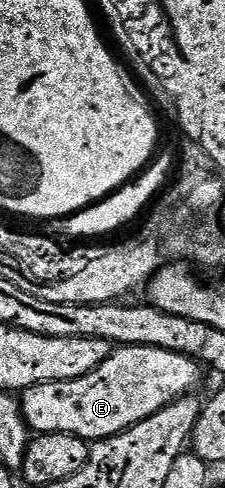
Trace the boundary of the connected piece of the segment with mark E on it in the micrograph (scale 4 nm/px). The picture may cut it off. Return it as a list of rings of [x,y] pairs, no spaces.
[[[121,347],[114,350],[109,359],[103,361],[103,365],[83,377],[59,379],[56,383],[41,383],[38,387],[30,387],[19,399],[21,415],[33,433],[67,433],[78,435],[86,441],[110,439],[112,435],[118,435],[139,421],[159,413],[181,396],[190,394],[194,390],[193,386],[201,379],[200,370],[202,368],[196,359],[188,359],[186,355],[174,351],[154,347]]]

